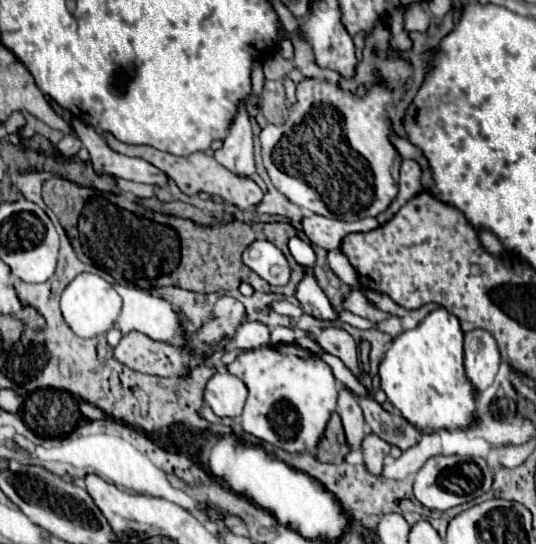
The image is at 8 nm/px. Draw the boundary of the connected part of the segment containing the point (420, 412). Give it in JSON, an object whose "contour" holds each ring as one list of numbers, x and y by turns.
{"contour":[[443,307,431,311,415,329,403,331,393,341,383,361,379,363,379,379,381,379,381,389,385,391,389,403,403,415,403,419,407,419,419,431,465,429,479,419,475,411,477,391,467,379,463,365,463,329,459,325,459,319]]}

